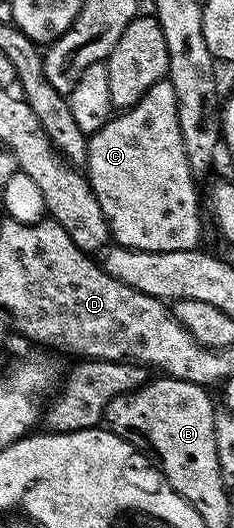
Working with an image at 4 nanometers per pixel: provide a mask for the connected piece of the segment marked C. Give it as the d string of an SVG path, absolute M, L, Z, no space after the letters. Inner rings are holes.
M168 78L155 82L147 94L135 106L118 111L102 128L89 136L89 153L85 159L87 179L103 214L109 223L112 239L122 248L134 248L144 252L174 252L175 250L191 250L198 247L201 240L201 204L197 201L197 188L191 166L187 162L187 150L183 150L183 134L179 130L179 106L175 98L175 86L171 86Z

